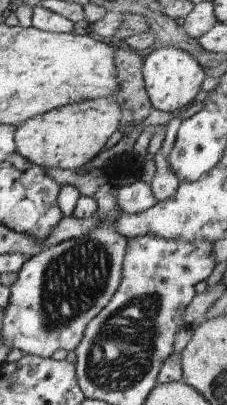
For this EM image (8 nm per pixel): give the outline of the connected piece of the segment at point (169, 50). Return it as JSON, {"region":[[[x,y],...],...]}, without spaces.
{"region":[[[157,46],[154,52],[144,57],[143,78],[153,109],[176,115],[195,100],[206,77],[198,60],[188,51],[175,46]]]}

